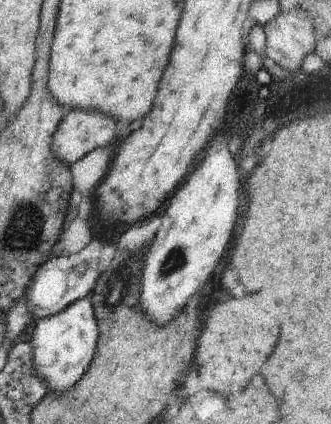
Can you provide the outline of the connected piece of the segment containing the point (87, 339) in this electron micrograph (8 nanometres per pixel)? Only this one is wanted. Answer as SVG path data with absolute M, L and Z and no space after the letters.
M91 298L76 300L55 316L40 318L32 330L34 368L46 382L48 391L66 392L87 372L97 352L99 329Z

